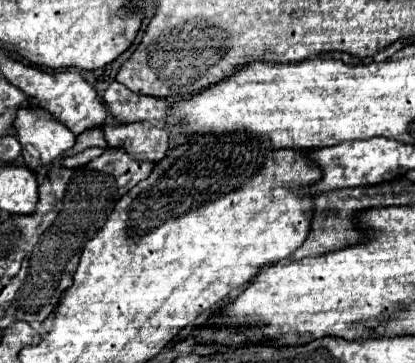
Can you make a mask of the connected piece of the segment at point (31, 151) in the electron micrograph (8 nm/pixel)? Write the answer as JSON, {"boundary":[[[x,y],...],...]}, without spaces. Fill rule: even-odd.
{"boundary":[[[41,108],[21,110],[21,114],[17,114],[17,136],[23,148],[21,156],[31,172],[37,168],[37,158],[41,166],[47,166],[75,144],[75,134]]]}

